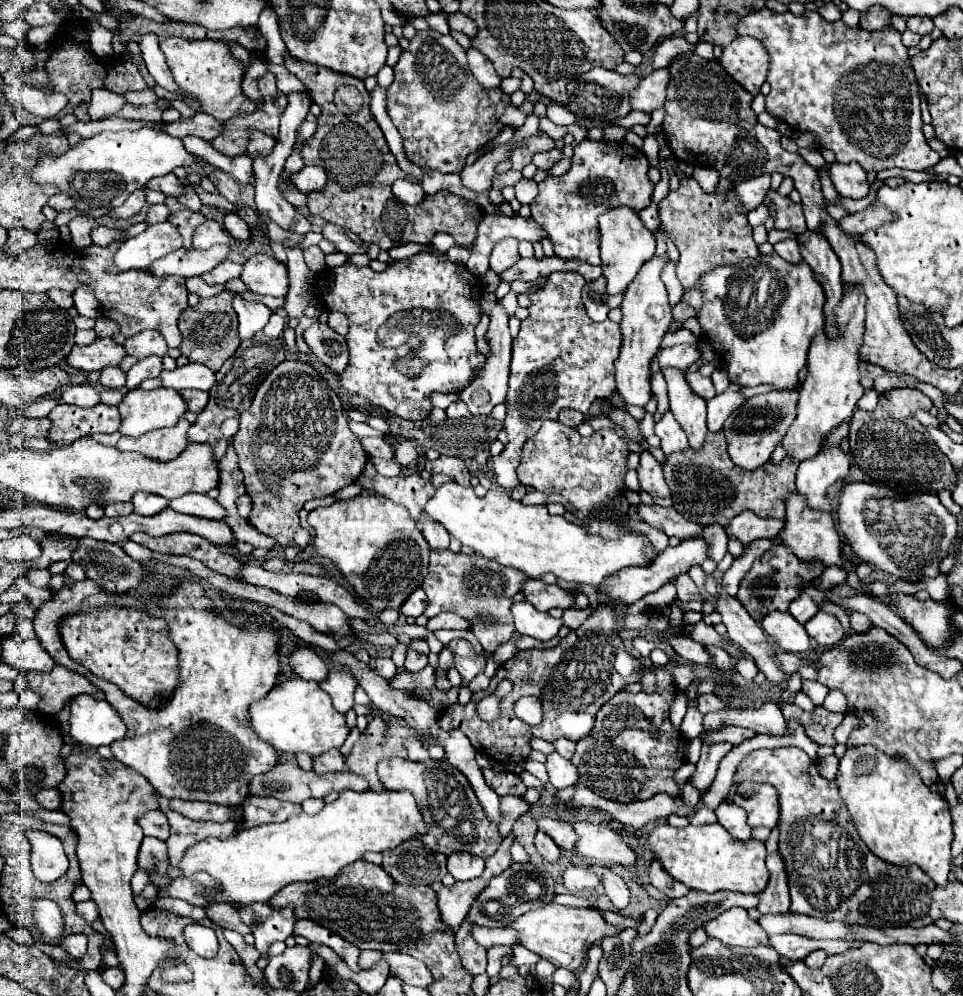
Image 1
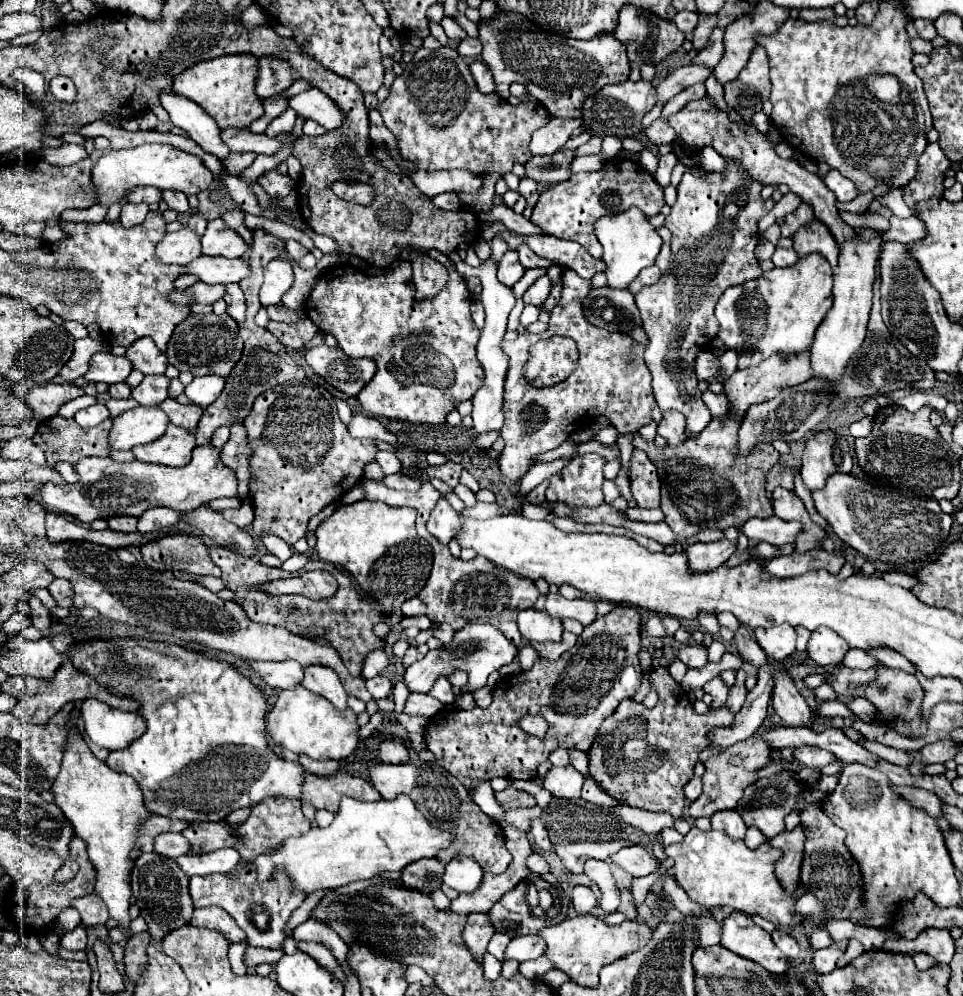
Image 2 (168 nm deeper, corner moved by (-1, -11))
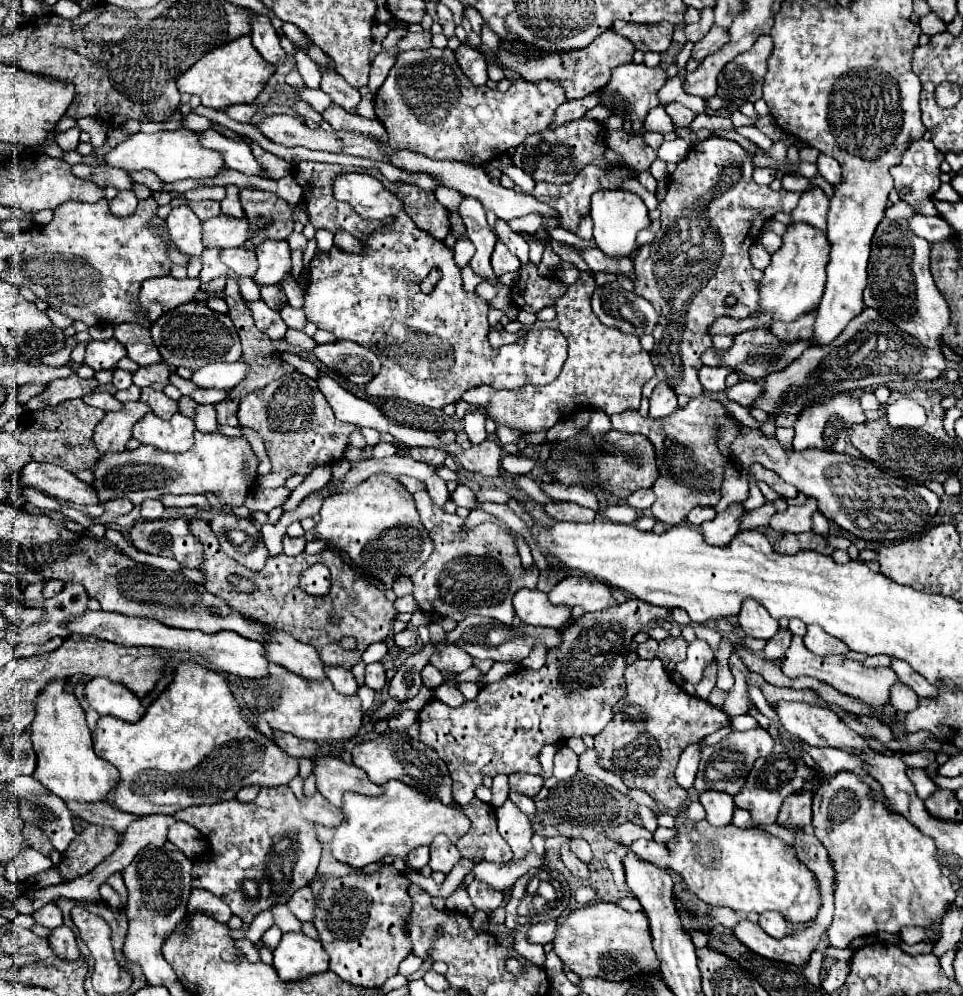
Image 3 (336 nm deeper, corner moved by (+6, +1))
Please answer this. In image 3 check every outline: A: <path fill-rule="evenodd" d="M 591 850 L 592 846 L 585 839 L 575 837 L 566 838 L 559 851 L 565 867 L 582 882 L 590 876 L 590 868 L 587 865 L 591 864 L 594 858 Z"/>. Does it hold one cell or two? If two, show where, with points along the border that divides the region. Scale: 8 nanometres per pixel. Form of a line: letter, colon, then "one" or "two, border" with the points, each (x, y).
A: two, border (570, 838), (570, 850), (586, 865)

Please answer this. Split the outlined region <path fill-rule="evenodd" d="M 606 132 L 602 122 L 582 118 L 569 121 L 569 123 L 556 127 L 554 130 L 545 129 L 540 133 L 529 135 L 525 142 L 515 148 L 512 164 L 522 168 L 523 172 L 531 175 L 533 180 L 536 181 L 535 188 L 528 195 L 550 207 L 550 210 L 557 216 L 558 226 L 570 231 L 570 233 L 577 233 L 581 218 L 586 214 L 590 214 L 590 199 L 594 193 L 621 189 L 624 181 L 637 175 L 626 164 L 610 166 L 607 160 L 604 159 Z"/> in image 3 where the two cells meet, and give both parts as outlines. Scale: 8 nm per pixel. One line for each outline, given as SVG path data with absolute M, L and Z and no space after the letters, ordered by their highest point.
M586 118L569 121L554 130L545 129L529 135L525 142L515 148L512 164L522 168L536 182L570 183L586 165L609 168L609 163L604 159L606 132L602 122Z
M626 164L609 166L609 168L601 168L595 165L586 165L581 171L574 175L570 183L554 184L547 182L536 182L535 188L529 192L530 197L534 197L540 203L550 207L550 210L556 214L558 226L562 227L570 233L577 233L581 218L590 214L590 199L597 191L608 191L621 189L624 181L636 176L636 172L630 169Z

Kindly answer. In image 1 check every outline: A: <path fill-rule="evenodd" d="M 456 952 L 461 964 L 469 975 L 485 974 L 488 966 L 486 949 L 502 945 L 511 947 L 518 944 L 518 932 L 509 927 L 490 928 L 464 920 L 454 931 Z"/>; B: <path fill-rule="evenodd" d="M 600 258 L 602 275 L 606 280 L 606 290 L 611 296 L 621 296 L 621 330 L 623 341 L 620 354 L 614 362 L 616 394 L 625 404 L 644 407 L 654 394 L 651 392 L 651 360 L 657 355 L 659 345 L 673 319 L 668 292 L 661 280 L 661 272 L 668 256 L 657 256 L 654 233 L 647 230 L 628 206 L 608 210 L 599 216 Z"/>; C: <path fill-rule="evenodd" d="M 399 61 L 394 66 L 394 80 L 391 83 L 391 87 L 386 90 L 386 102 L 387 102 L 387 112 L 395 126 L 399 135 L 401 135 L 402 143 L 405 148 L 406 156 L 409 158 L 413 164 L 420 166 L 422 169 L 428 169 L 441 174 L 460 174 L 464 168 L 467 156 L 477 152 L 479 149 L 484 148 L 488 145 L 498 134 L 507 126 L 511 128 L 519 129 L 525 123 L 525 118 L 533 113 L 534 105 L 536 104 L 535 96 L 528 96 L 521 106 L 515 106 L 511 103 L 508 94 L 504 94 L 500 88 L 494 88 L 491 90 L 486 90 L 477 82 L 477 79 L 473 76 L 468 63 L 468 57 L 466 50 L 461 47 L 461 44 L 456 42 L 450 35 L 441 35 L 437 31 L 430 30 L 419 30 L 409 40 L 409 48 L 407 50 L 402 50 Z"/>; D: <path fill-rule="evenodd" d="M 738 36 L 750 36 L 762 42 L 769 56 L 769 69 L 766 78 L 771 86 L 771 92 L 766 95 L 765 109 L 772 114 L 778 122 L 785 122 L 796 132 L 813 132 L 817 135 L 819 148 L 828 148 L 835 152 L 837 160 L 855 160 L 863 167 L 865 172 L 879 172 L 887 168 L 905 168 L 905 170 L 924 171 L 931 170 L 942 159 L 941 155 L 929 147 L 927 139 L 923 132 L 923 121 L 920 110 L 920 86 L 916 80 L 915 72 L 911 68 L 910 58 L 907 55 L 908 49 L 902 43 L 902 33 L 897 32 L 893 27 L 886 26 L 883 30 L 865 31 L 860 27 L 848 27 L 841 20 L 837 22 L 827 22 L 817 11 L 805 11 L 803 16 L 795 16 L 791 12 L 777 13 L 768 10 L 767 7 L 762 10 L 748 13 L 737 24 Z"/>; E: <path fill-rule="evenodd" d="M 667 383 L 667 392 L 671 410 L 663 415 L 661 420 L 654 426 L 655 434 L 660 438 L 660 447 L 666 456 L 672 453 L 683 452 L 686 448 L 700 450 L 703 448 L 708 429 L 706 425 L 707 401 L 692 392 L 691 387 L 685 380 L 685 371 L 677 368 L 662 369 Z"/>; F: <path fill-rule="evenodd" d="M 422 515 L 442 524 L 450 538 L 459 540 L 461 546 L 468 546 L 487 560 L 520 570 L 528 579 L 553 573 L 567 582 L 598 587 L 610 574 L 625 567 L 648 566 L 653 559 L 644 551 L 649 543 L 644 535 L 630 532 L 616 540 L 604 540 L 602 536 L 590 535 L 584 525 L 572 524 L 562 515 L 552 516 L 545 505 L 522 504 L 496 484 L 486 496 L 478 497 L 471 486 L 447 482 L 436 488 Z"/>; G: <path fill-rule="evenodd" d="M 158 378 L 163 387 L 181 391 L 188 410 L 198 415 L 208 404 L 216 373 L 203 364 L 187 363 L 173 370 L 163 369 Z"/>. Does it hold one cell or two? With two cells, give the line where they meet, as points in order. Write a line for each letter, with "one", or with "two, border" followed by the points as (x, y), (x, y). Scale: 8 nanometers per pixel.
A: two, border (472, 924), (469, 927), (469, 934), (486, 948)
B: two, border (654, 255), (642, 265), (621, 296)
C: one
D: one
E: two, border (671, 411), (672, 416), (684, 431), (689, 446)
F: one
G: two, border (181, 391), (185, 388), (208, 391)

